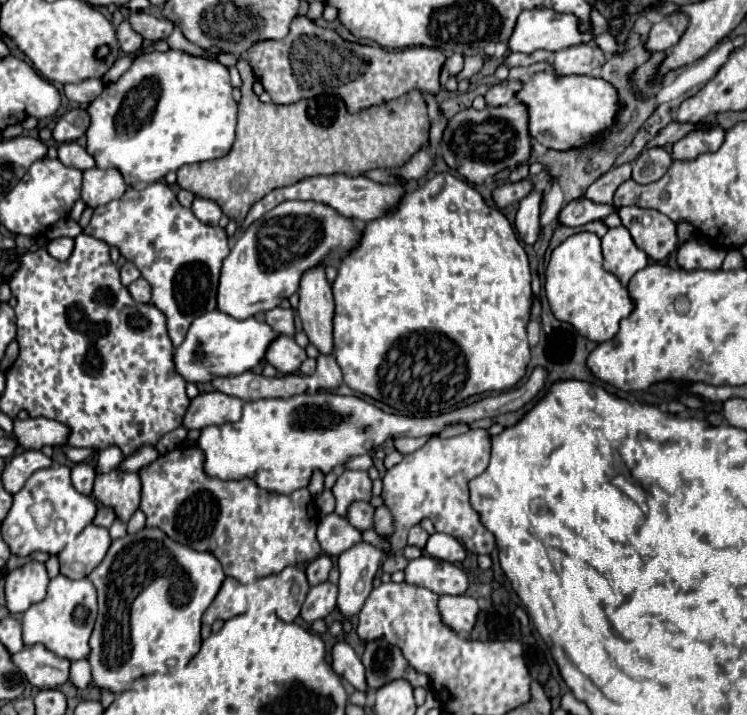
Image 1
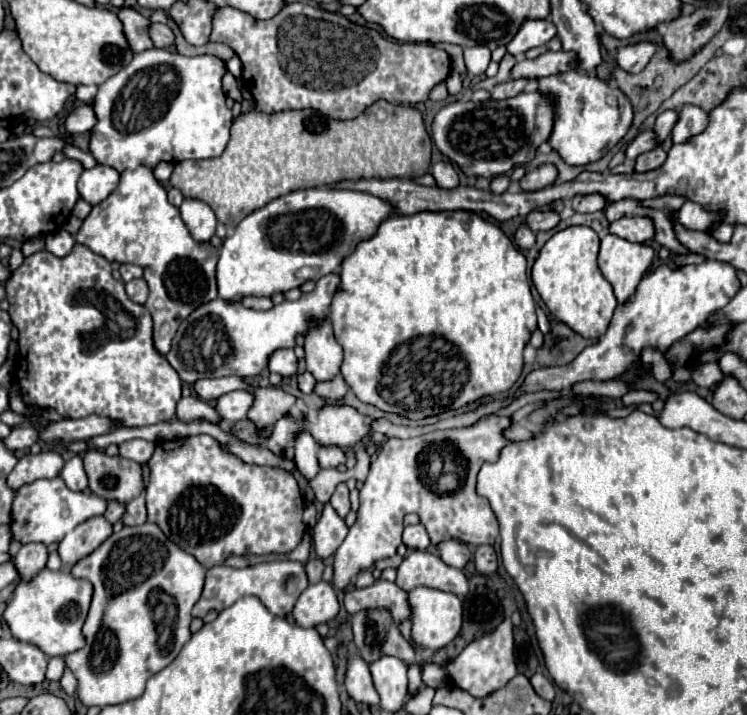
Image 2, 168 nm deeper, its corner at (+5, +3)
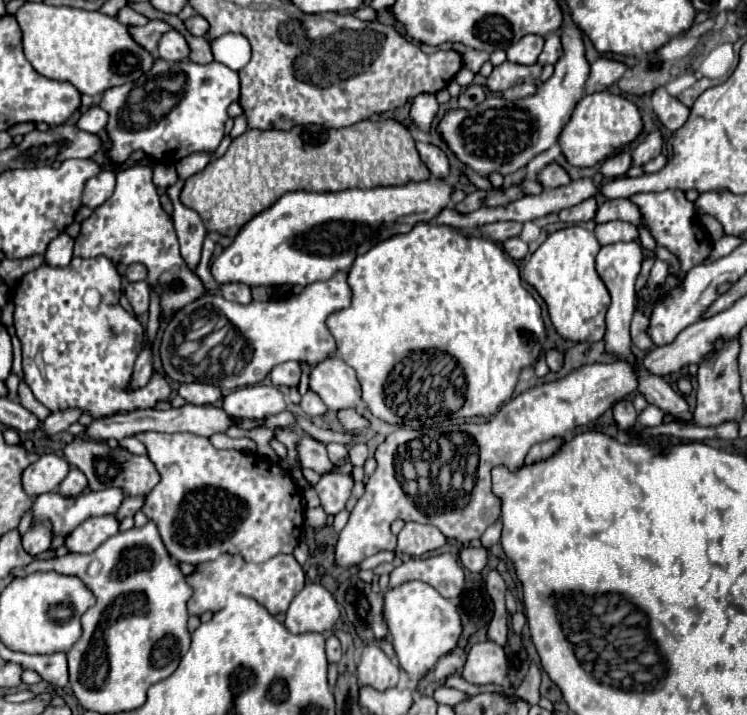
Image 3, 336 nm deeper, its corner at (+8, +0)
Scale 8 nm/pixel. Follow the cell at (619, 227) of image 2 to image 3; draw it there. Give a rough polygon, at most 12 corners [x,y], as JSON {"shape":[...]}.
{"shape":[[613,220],[597,224],[601,246],[637,240],[631,222]]}

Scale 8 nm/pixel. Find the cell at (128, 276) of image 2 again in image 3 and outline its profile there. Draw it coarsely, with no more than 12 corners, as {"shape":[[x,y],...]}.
{"shape":[[131,264],[125,274],[127,282],[147,280],[143,264]]}

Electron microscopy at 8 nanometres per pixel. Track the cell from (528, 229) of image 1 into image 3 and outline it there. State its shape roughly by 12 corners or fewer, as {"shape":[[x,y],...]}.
{"shape":[[509,238],[503,250],[515,262],[527,256],[521,238]]}

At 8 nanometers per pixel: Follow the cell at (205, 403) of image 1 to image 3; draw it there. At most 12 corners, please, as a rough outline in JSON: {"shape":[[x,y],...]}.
{"shape":[[245,386],[223,398],[235,418],[263,418],[287,408],[275,386]]}

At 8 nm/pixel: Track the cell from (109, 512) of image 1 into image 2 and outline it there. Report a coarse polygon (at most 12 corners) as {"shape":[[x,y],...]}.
{"shape":[[110,501],[104,517],[106,521],[116,523],[124,513],[124,505]]}

